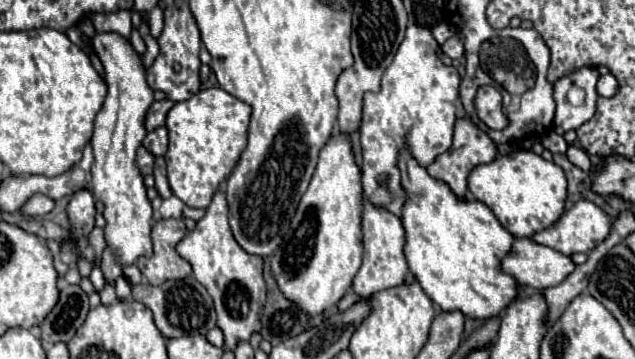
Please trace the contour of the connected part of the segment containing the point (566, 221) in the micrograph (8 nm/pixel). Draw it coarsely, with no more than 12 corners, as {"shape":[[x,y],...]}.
{"shape":[[578,200],[532,240],[566,256],[594,250],[612,218]]}

